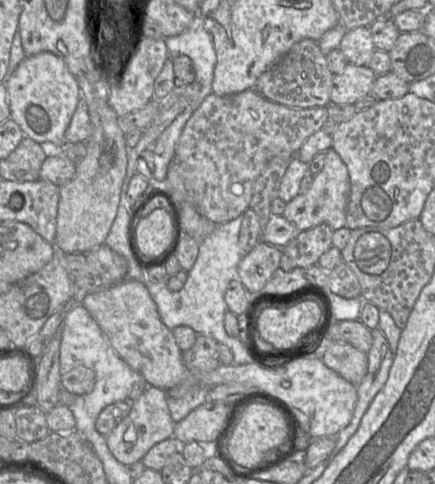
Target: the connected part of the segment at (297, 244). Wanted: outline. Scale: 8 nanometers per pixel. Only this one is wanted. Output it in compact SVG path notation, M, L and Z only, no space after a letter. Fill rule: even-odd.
M326 224L300 231L282 248L283 254L288 255L297 267L307 268L317 264L321 255L332 247L333 231Z

